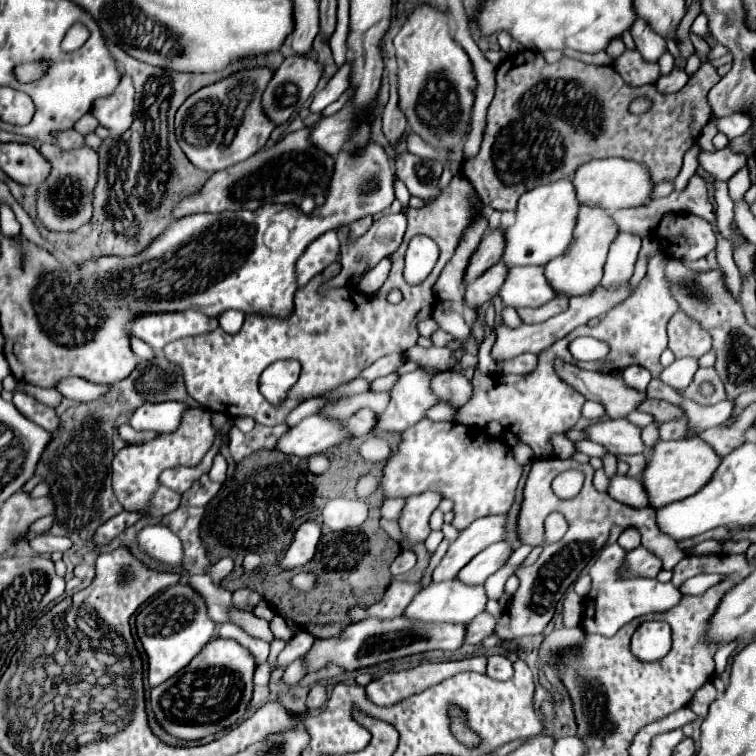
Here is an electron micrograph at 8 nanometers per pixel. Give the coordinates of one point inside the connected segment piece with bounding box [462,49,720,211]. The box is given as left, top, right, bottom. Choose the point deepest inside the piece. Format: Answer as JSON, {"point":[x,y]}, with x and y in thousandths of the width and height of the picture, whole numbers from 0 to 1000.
{"point":[720,159]}

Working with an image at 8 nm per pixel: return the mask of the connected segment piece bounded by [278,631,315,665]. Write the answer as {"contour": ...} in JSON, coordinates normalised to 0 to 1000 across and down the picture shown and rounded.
{"contour":[[[406,835],[394,837],[392,843],[386,843],[386,845],[378,851],[378,856],[373,858],[373,864],[368,866],[368,874],[370,874],[370,877],[376,877],[376,880],[386,877],[389,872],[399,869],[405,861],[409,861],[415,847],[417,843]]]}

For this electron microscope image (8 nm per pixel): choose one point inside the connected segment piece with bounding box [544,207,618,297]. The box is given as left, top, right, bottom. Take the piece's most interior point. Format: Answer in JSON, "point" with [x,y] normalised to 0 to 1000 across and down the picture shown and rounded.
{"point":[765,360]}

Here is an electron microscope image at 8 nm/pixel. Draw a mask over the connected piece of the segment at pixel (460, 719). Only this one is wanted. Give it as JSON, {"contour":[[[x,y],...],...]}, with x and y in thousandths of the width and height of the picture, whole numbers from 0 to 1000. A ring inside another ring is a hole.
{"contour":[[[599,934],[595,939],[598,972],[603,972],[603,978],[608,978],[608,983],[614,983],[619,991],[627,991],[635,985],[635,972],[630,972],[630,967],[624,967],[619,962],[615,942],[604,934]]]}

